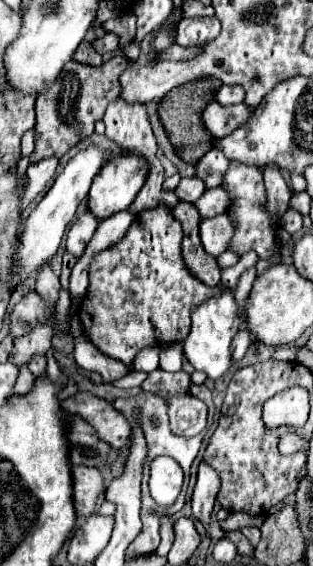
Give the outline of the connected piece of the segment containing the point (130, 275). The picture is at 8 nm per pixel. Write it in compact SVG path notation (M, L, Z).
M160 203L158 207L144 209L136 215L128 233L114 247L98 253L90 267L90 287L84 303L78 311L82 329L90 341L108 357L132 365L138 351L146 347L164 347L170 343L182 343L190 333L190 315L194 307L200 307L208 299L220 295L224 285L206 287L198 281L184 265L180 255L184 229L182 223L172 215L172 207Z

